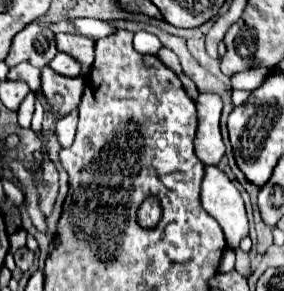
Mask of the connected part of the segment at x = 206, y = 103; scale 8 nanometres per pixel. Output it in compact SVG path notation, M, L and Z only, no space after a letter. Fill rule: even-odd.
M214 92L200 93L196 99L198 128L194 139L195 153L210 164L218 164L224 156L224 142L220 136L220 112L222 112L222 98Z

